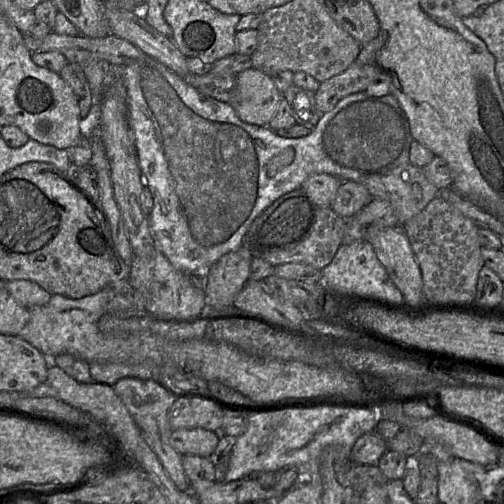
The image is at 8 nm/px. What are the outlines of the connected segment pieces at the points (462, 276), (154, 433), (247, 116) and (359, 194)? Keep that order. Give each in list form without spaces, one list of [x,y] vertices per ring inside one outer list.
[[[437,195],[423,211],[406,221],[402,229],[419,263],[423,279],[423,294],[426,300],[430,301],[431,306],[473,308],[476,304],[479,273],[484,266],[482,246],[478,238],[479,228],[453,205]]]
[[[132,377],[120,379],[114,384],[113,388],[126,406],[133,420],[141,430],[145,441],[154,451],[169,477],[179,490],[189,491],[190,481],[183,468],[183,455],[170,444],[172,429],[168,422],[168,412],[177,395],[154,380],[143,380]]]
[[[250,68],[236,75],[235,97],[230,104],[244,122],[269,126],[282,98],[269,75]]]
[[[343,181],[331,208],[342,218],[348,220],[369,205],[374,197],[368,189],[355,181]]]

